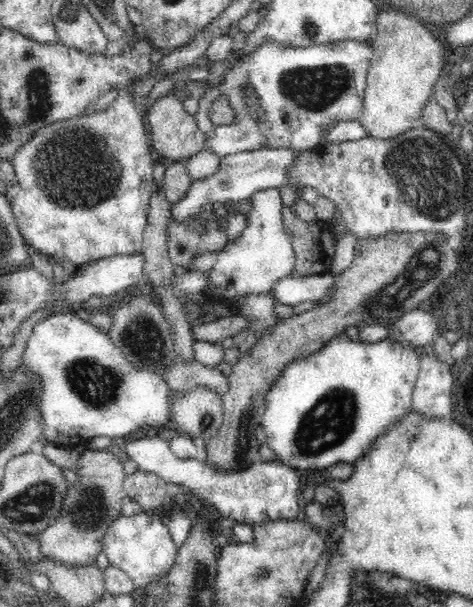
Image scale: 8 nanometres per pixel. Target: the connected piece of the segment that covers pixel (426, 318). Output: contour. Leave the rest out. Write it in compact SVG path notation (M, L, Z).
M419 308L404 313L393 325L401 331L403 342L413 348L428 345L434 337L443 333L438 326L438 318Z

